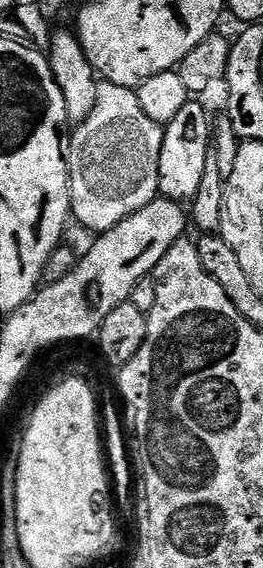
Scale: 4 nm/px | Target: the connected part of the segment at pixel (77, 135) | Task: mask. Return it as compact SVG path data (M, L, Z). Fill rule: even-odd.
M106 79L100 80L95 86L95 98L93 99L89 115L70 130L69 140L65 145L67 174L69 175L69 187L71 188L71 217L74 218L74 220L79 220L85 228L92 229L92 234L98 235L105 231L109 231L113 227L117 227L117 223L121 223L121 219L129 219L129 215L141 211L149 202L156 200L156 198L160 196L159 160L161 159L163 130L164 126L158 125L156 121L149 119L149 115L145 115L145 111L141 111L139 95L135 89L126 89L120 85L114 85L113 82Z

